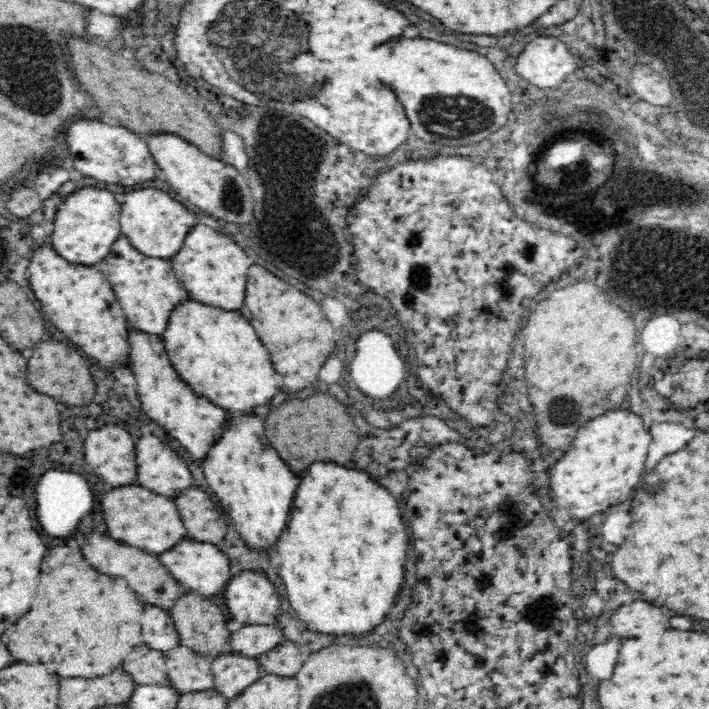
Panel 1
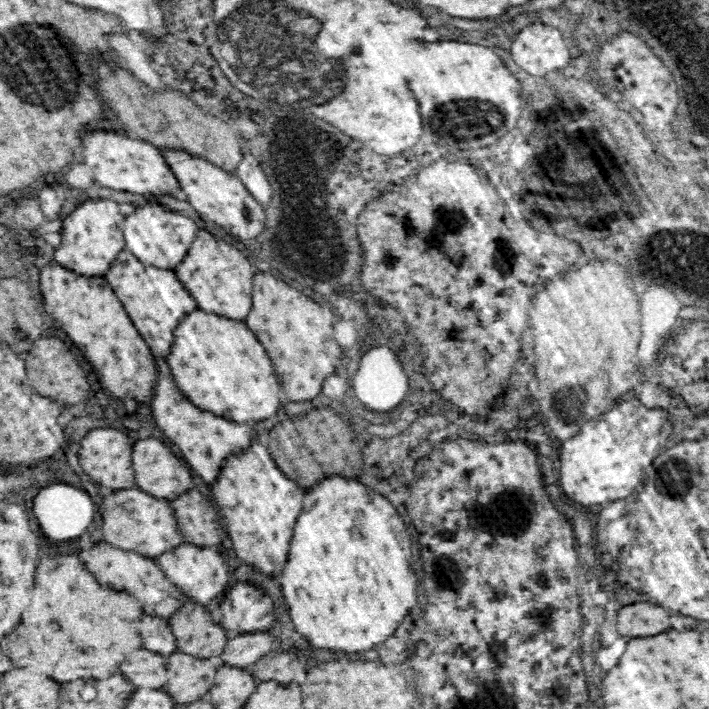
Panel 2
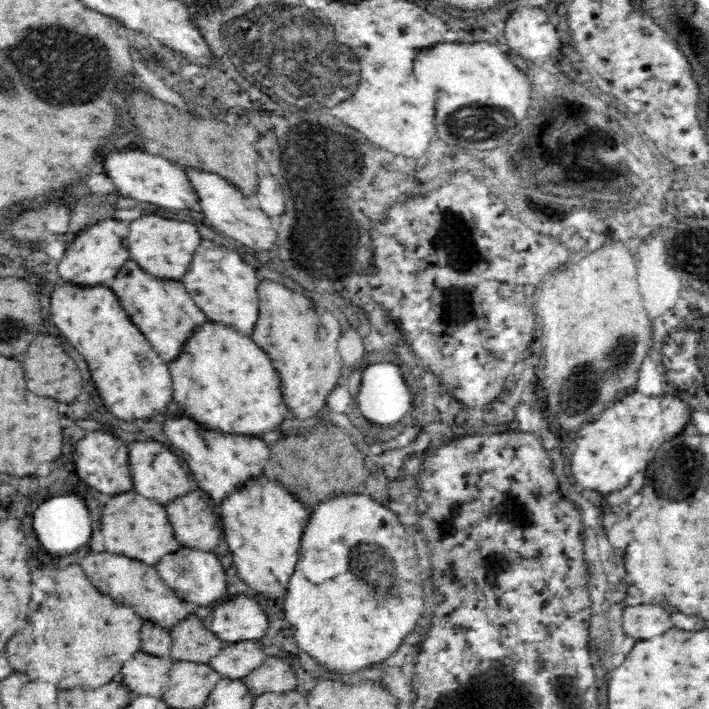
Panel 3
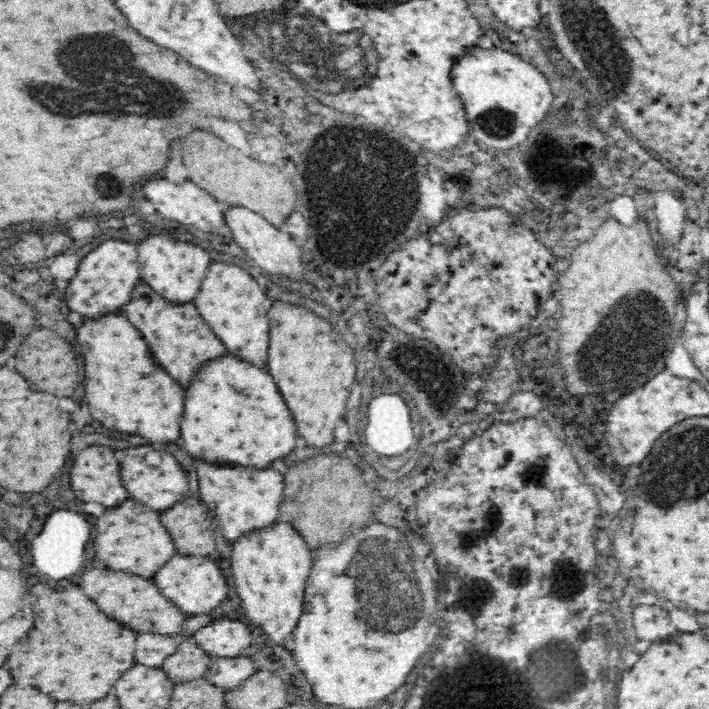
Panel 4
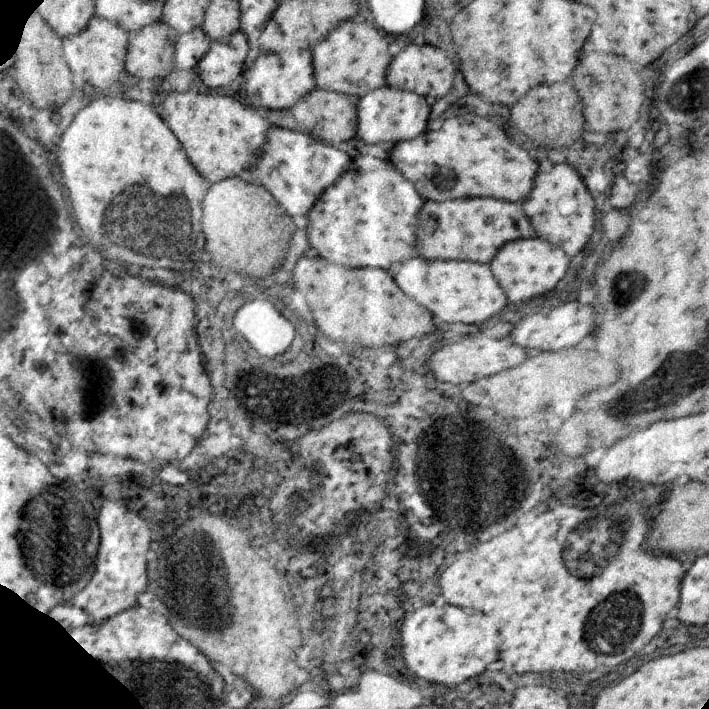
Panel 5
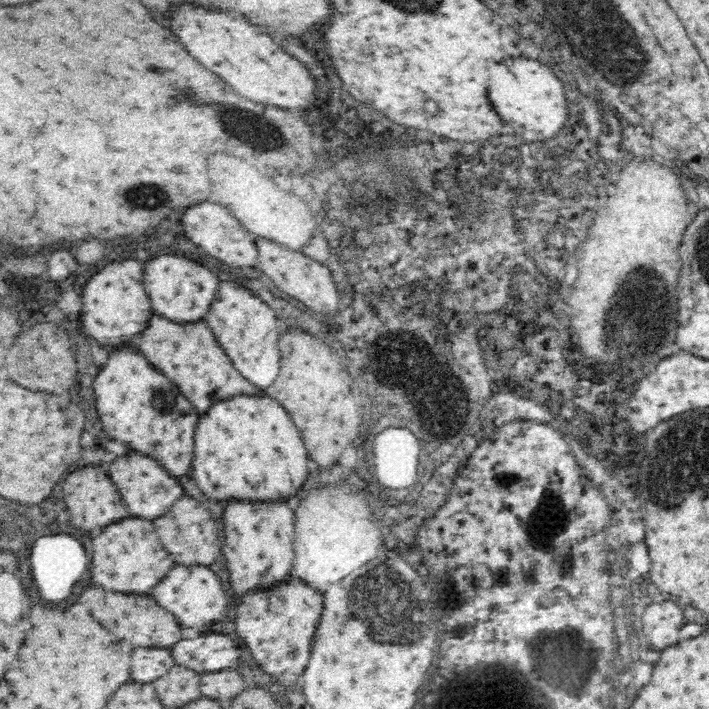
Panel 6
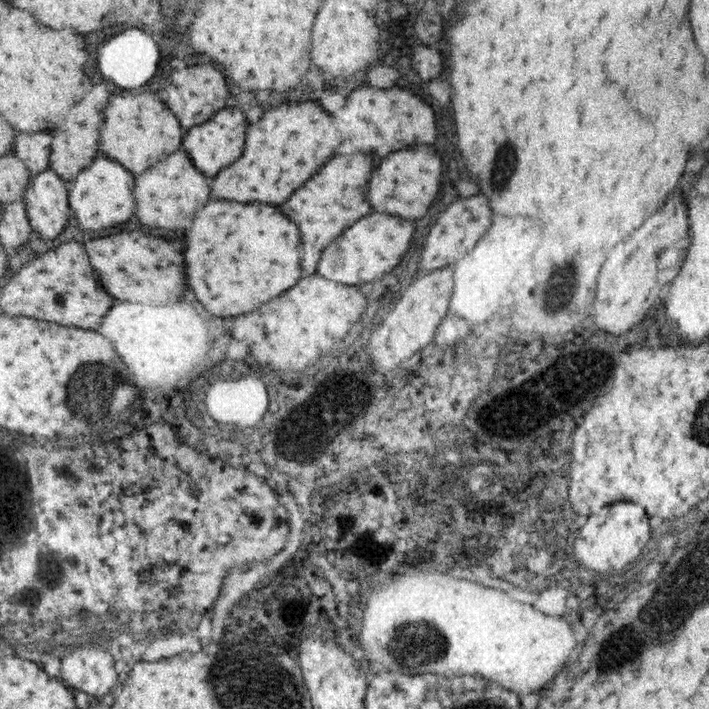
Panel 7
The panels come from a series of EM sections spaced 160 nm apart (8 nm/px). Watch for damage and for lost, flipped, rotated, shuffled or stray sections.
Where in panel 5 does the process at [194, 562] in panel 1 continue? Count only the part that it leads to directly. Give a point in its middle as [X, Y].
[277, 81]

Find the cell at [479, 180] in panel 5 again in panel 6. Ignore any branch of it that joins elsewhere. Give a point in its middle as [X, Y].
[137, 405]

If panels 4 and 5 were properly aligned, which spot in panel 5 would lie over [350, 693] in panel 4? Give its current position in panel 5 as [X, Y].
[99, 132]

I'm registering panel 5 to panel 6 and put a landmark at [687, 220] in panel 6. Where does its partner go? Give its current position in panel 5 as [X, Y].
[242, 695]

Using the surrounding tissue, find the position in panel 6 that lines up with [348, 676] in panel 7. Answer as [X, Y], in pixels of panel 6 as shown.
[676, 367]

